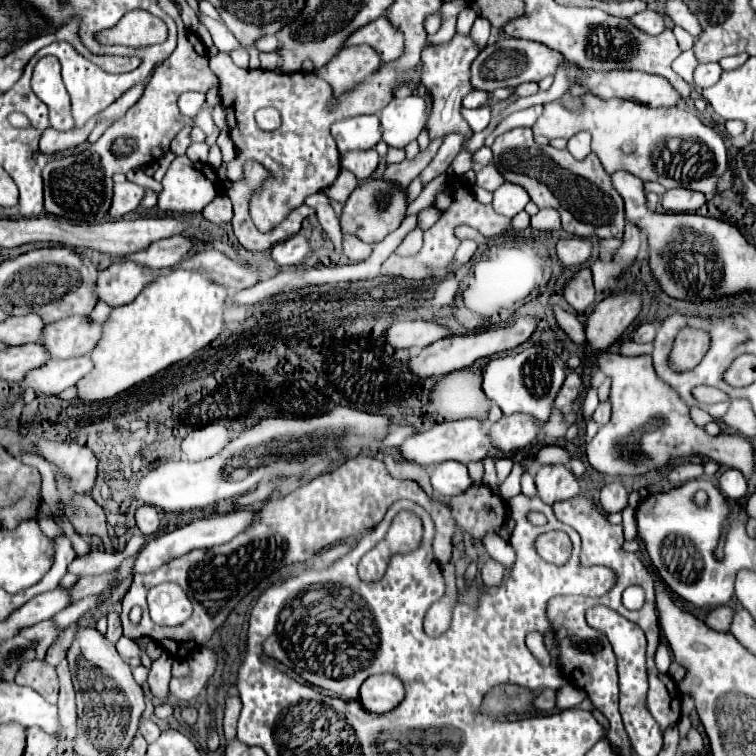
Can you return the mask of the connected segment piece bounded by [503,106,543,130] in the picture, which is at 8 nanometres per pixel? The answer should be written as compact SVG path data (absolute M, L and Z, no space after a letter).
M531 106L527 110L521 110L521 112L513 114L513 116L507 116L503 126L505 126L505 130L511 130L515 126L533 126L535 120L541 116L541 112L543 112L541 106Z

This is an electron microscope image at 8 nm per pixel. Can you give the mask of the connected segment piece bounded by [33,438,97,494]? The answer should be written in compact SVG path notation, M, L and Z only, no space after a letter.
M35 438L37 452L55 468L57 476L69 478L69 488L75 494L89 494L97 480L97 456L77 442L55 442Z

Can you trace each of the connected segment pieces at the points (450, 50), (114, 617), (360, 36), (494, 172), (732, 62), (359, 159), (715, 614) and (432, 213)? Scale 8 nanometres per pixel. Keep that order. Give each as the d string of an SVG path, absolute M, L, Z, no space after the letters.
M453 36L451 42L439 44L439 46L425 46L421 52L421 84L431 92L433 106L427 120L427 132L429 140L443 138L447 134L461 134L465 140L473 136L469 124L461 116L461 100L467 96L473 88L469 82L469 68L471 62L477 58L477 48L469 36Z
M109 612L109 630L107 630L107 640L109 642L117 642L121 638L121 620L119 620L119 614L117 612Z
M385 16L369 22L367 26L359 28L349 40L347 46L351 44L369 44L375 48L375 52L381 56L383 62L390 62L398 58L403 53L404 39Z
M493 164L481 166L481 168L477 170L475 178L477 178L477 186L481 186L481 188L485 188L485 190L491 190L491 192L497 190L497 188L505 182L505 178L501 176L501 172L499 172Z
M741 53L737 54L737 56L729 56L729 58L723 58L719 64L721 64L721 68L723 68L723 70L735 70L735 68L743 66L747 60L749 60L747 53Z
M375 150L365 152L347 152L341 156L341 166L351 170L359 182L369 180L379 164L379 154Z
M717 606L715 610L711 610L705 616L705 624L711 630L719 630L719 632L727 632L731 620L733 620L733 608L729 608L729 606Z
M426 207L418 214L417 226L423 230L429 229L441 216L441 211L436 207Z

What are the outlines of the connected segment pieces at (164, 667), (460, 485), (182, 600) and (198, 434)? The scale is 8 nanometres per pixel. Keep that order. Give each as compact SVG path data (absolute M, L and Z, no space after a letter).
M163 652L151 666L149 670L149 690L155 698L165 700L169 696L169 678L171 678L171 664L173 664L173 656L169 656L167 652Z
M443 462L431 470L431 484L433 490L441 496L459 496L473 484L473 480L467 472L467 466L457 462Z
M163 582L149 590L147 596L149 614L155 624L177 626L179 620L187 620L193 612L191 600L185 590L175 582Z
M220 422L197 428L184 438L181 444L181 462L200 462L215 454L229 442L229 434Z

